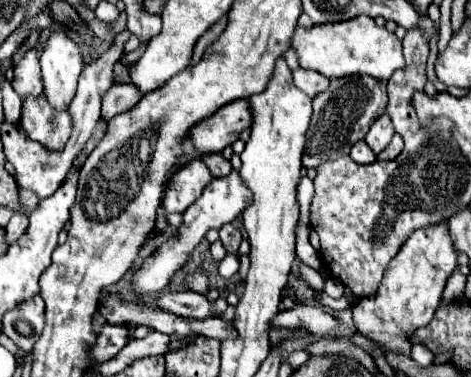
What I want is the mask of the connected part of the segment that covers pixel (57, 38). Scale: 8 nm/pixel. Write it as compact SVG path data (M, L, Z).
M52 33L40 55L40 65L46 99L56 107L56 111L66 111L84 69L80 45L66 33Z

